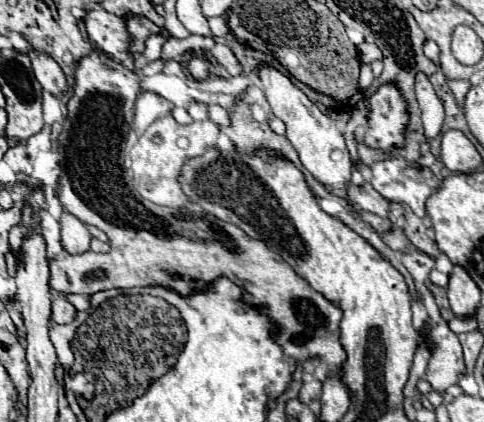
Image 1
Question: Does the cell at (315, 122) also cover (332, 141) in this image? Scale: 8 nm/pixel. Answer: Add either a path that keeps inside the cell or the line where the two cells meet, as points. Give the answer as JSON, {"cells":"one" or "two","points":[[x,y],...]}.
{"cells":"one","points":[[319,135]]}

